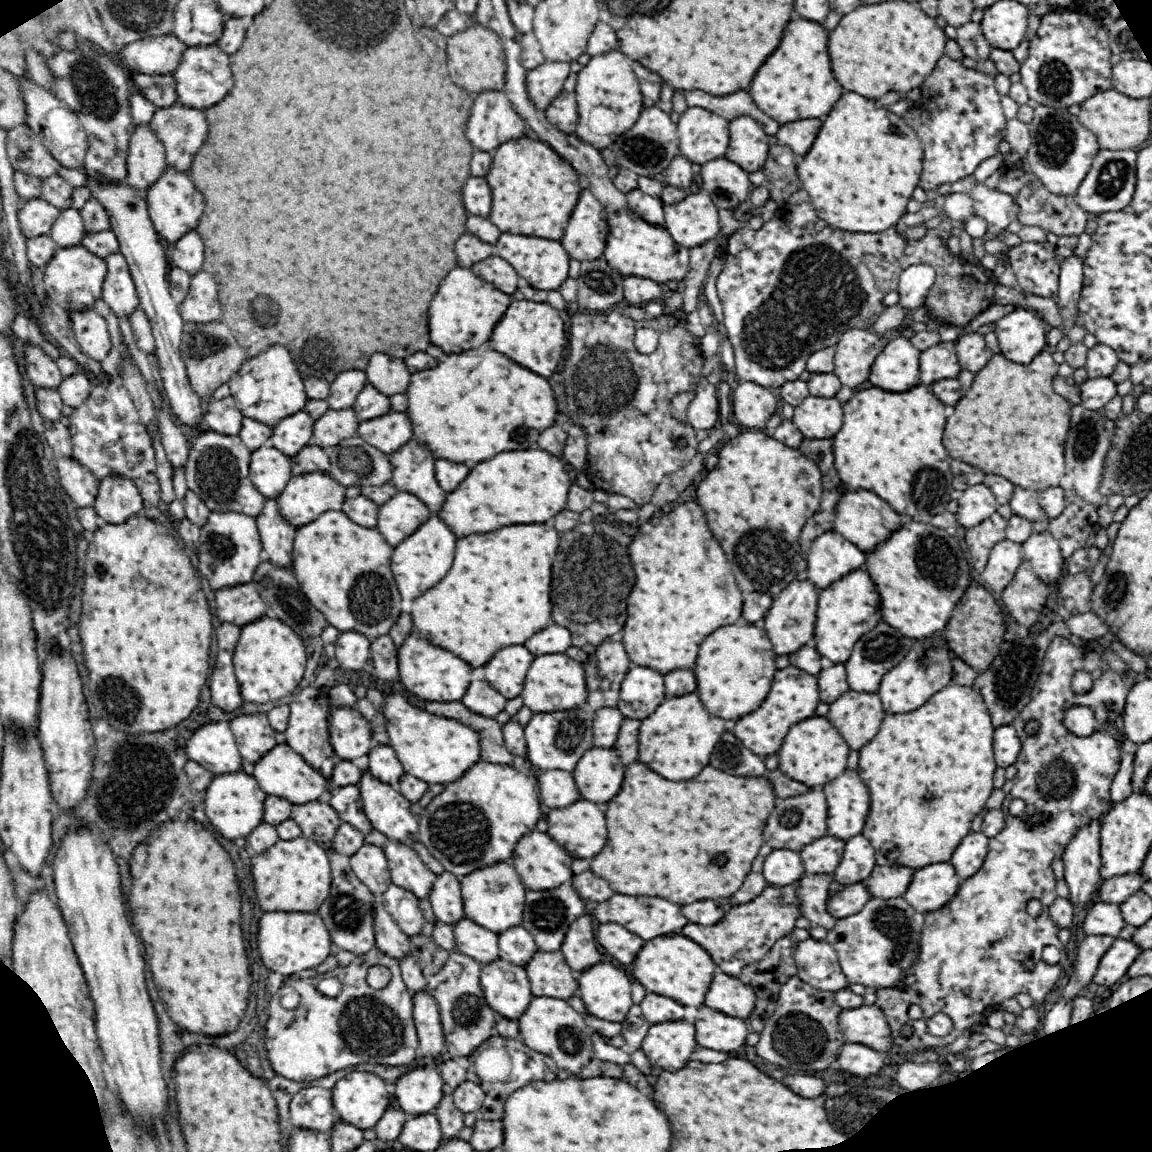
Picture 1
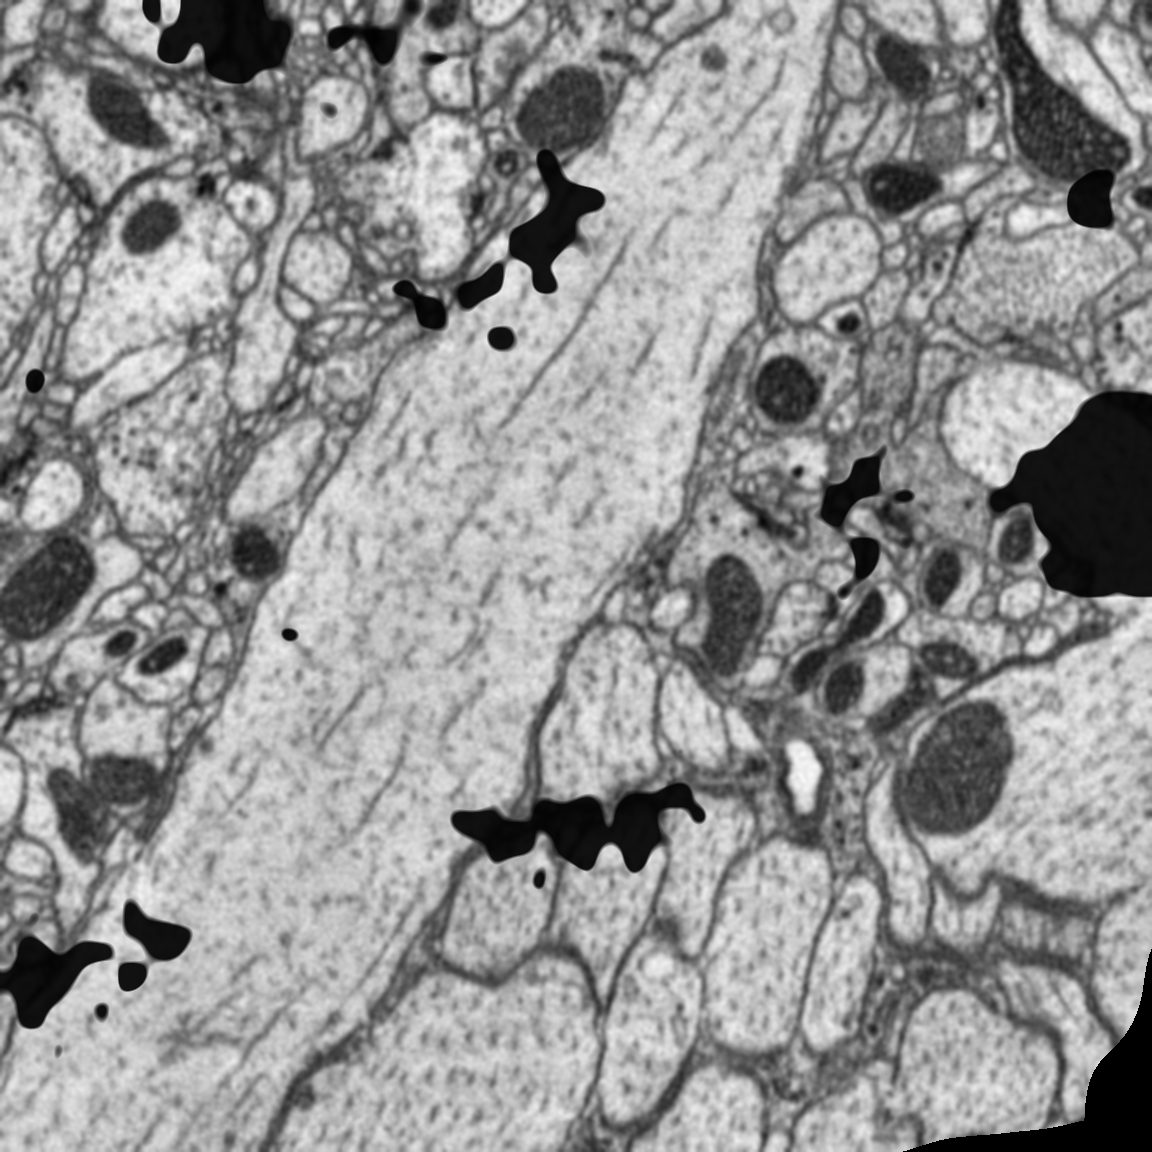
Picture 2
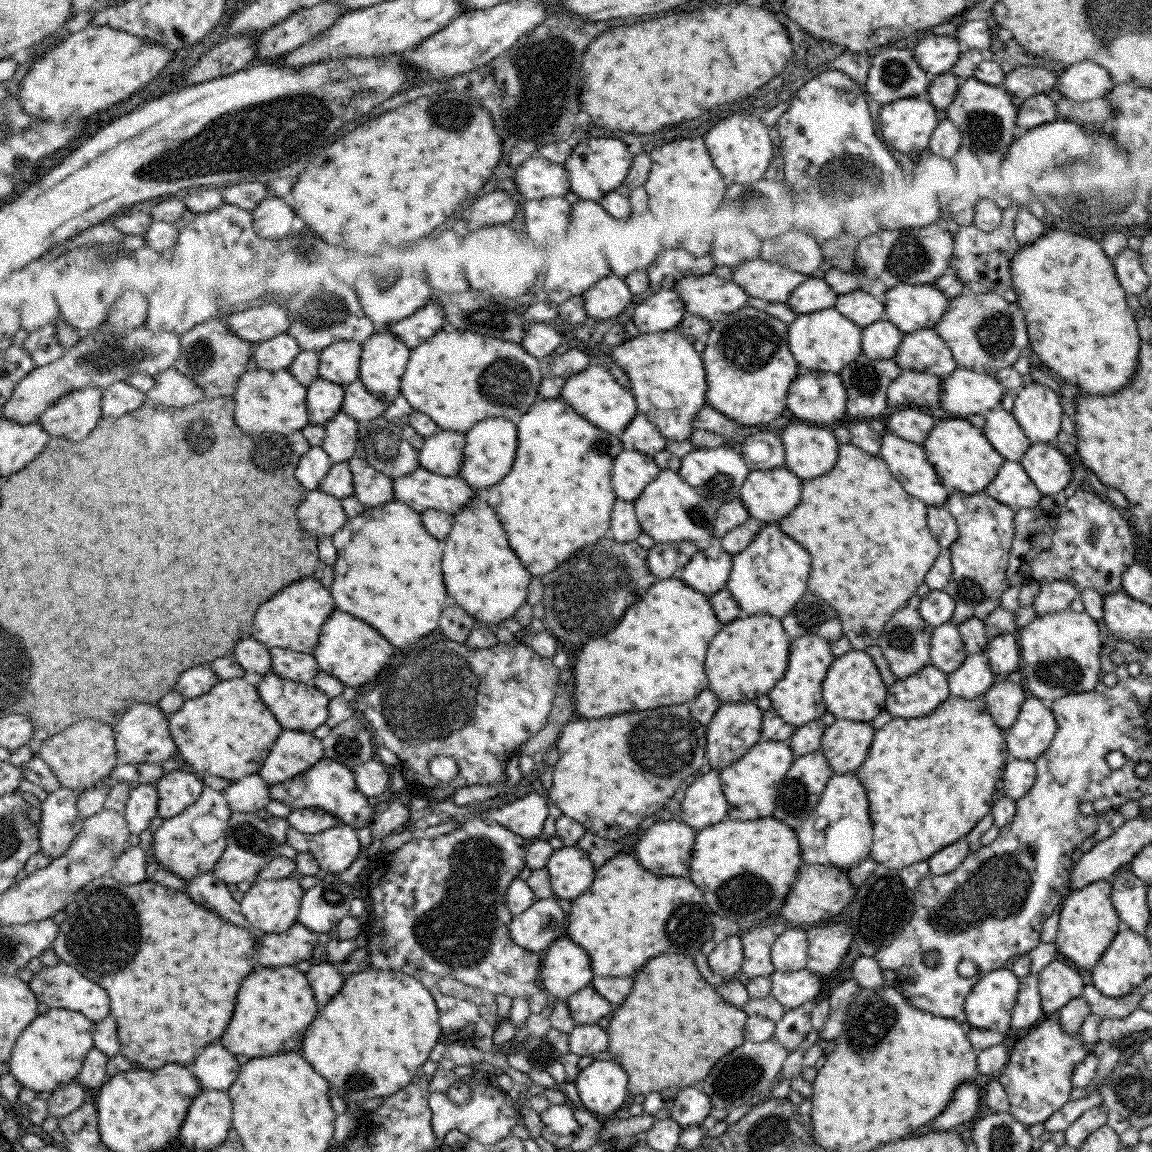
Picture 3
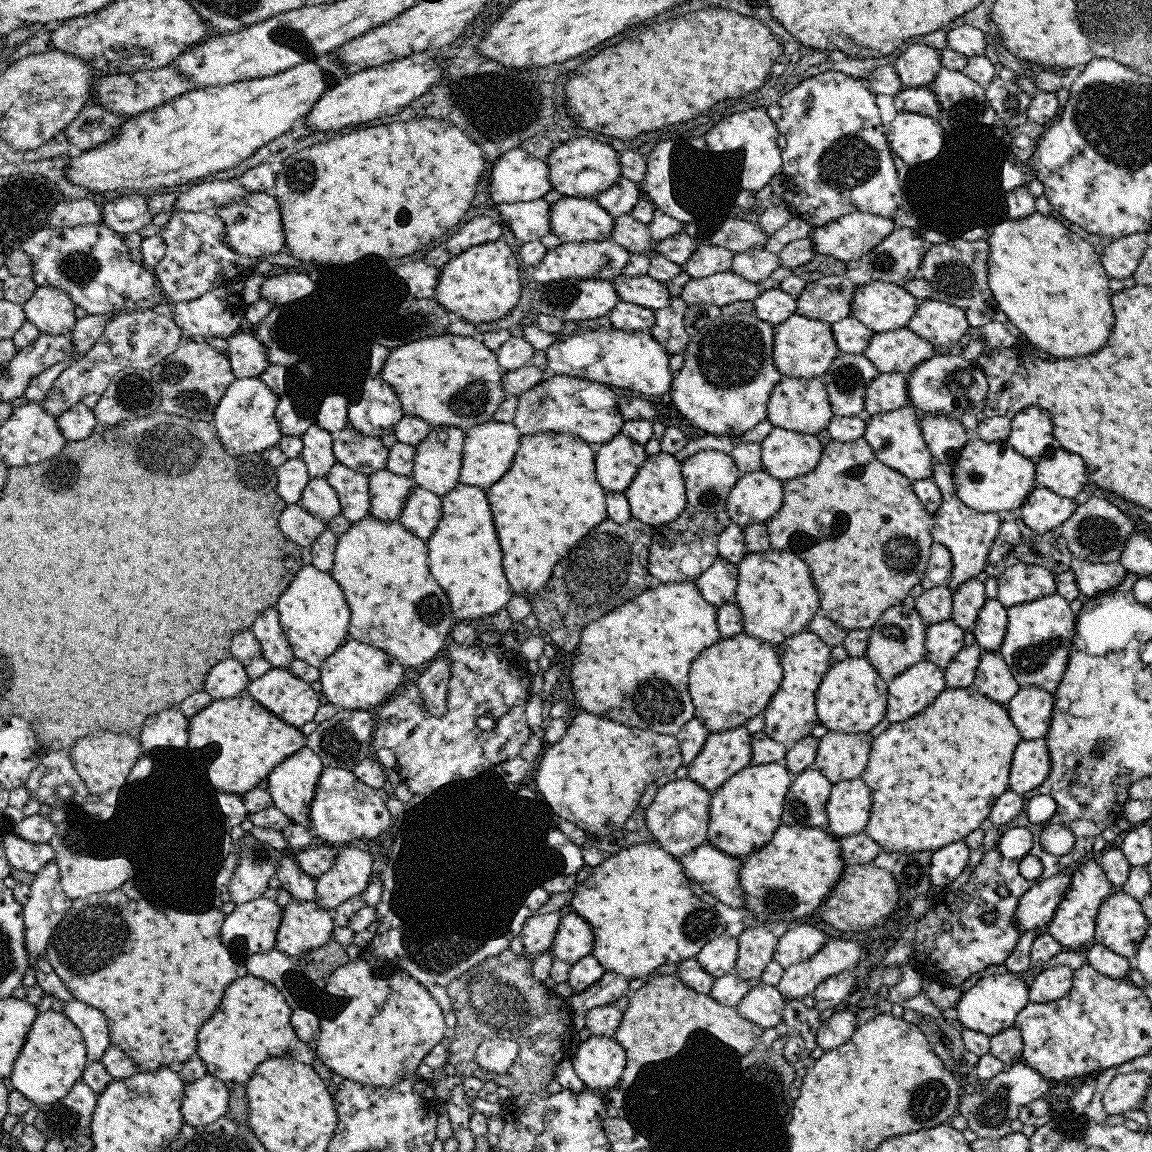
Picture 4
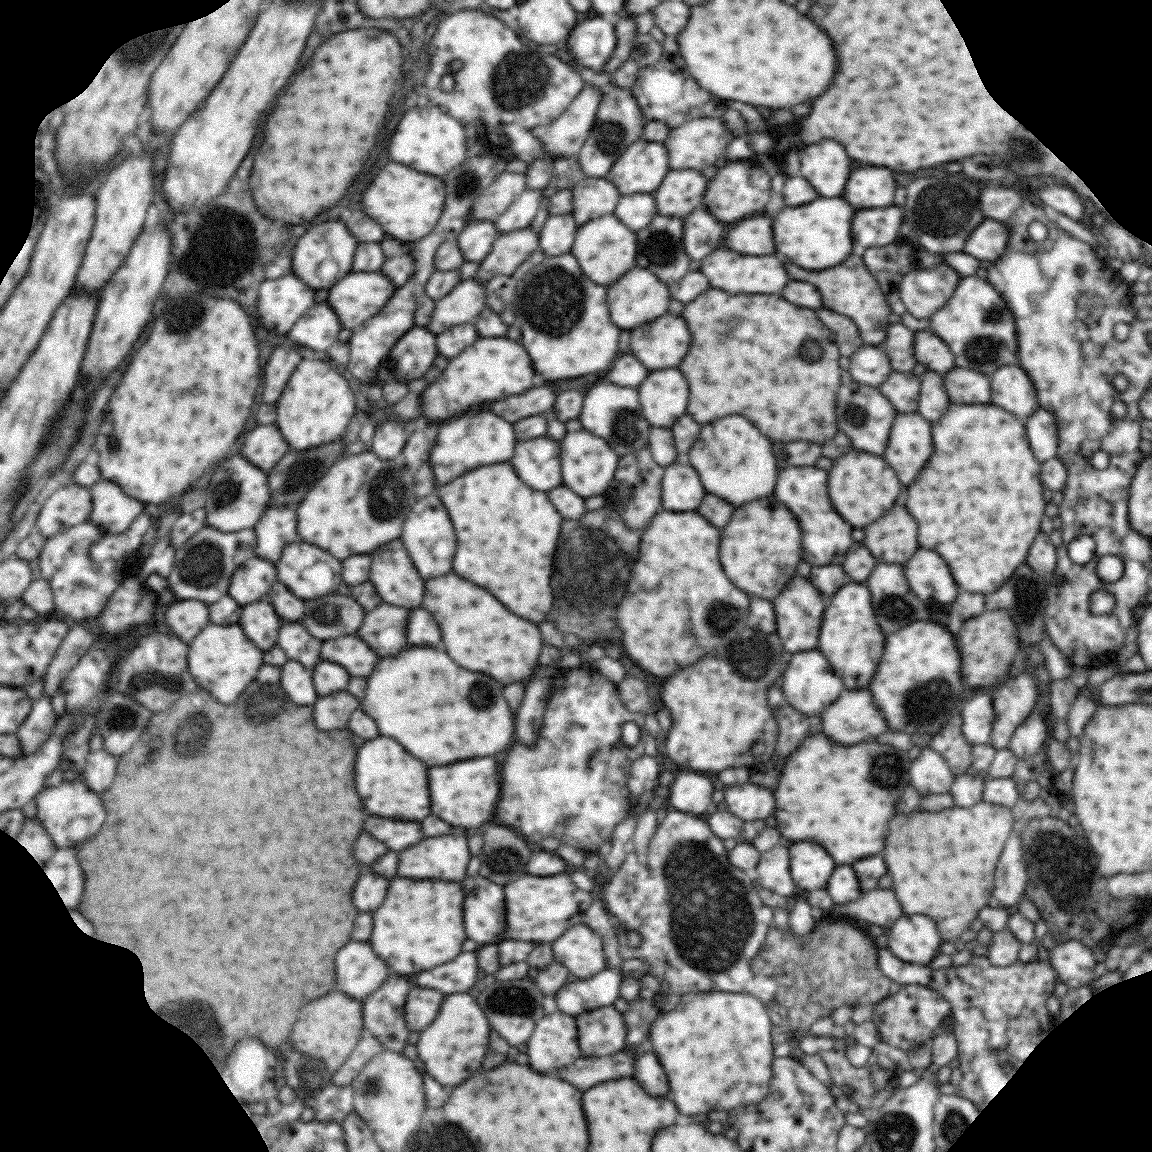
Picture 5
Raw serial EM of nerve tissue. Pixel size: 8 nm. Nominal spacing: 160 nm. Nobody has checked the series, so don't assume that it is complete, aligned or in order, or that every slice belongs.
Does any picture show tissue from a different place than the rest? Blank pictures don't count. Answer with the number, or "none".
2

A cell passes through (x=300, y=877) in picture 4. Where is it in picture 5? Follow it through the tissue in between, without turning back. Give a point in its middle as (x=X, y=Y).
(x=578, y=998)

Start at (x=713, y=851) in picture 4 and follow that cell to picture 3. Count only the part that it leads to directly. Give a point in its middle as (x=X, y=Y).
(x=666, y=849)

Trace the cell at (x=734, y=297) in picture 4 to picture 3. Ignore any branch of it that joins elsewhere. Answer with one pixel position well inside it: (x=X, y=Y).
(x=759, y=280)

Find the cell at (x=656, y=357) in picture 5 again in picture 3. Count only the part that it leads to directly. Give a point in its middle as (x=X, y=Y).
(x=811, y=451)

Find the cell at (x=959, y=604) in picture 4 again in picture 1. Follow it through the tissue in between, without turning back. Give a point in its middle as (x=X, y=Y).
(x=812, y=890)

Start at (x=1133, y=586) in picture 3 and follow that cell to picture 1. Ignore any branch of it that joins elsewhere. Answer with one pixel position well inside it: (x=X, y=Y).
(x=853, y=1057)

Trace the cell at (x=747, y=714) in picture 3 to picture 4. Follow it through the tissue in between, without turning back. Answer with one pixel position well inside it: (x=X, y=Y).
(x=724, y=754)

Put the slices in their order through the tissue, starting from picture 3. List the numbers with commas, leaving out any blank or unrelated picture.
3, 1, 5, 4

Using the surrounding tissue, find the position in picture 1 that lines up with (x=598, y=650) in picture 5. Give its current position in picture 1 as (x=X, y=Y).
(x=621, y=513)

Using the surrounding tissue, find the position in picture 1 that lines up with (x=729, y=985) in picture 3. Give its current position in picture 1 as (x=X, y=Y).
(x=1000, y=491)

